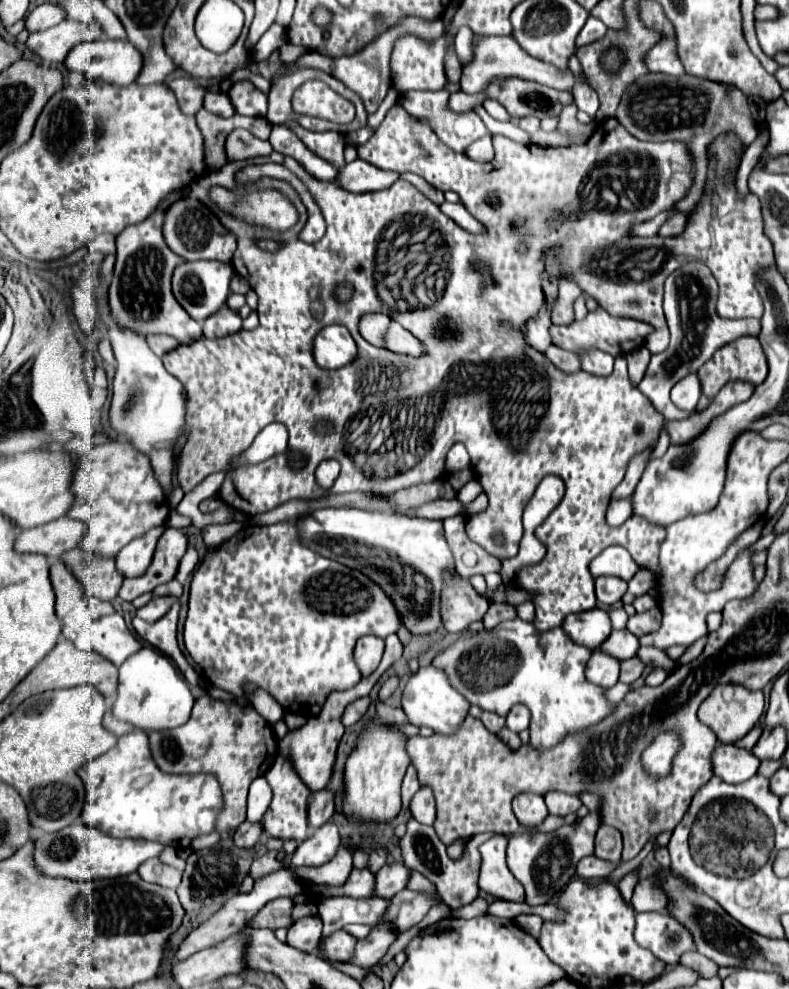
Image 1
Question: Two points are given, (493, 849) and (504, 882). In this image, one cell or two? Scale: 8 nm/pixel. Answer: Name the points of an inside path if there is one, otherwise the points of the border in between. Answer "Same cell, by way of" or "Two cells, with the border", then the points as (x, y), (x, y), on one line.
Same cell, by way of (500, 865)

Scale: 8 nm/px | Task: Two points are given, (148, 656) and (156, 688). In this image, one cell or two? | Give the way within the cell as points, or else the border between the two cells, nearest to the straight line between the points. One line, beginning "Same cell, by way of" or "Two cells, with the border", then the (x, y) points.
Same cell, by way of (148, 672)

